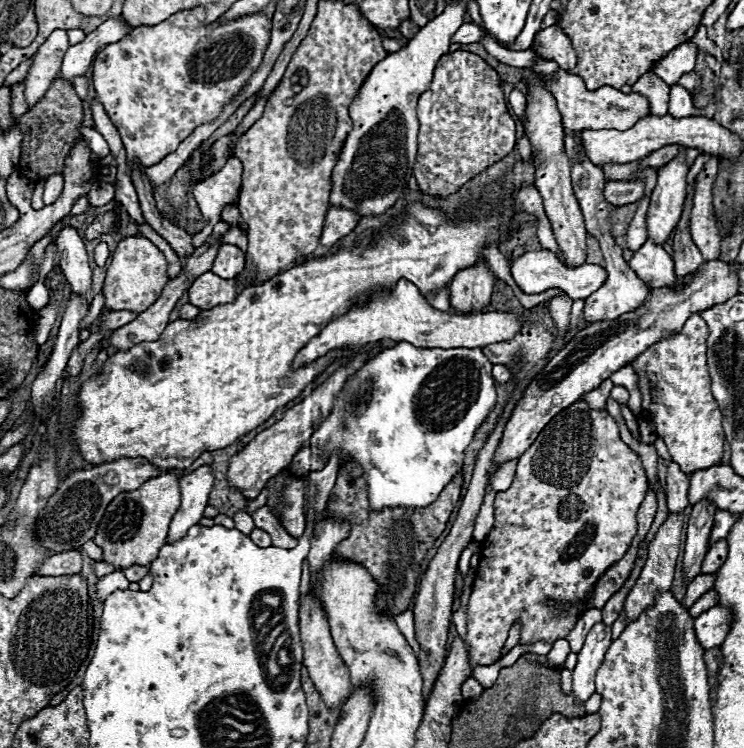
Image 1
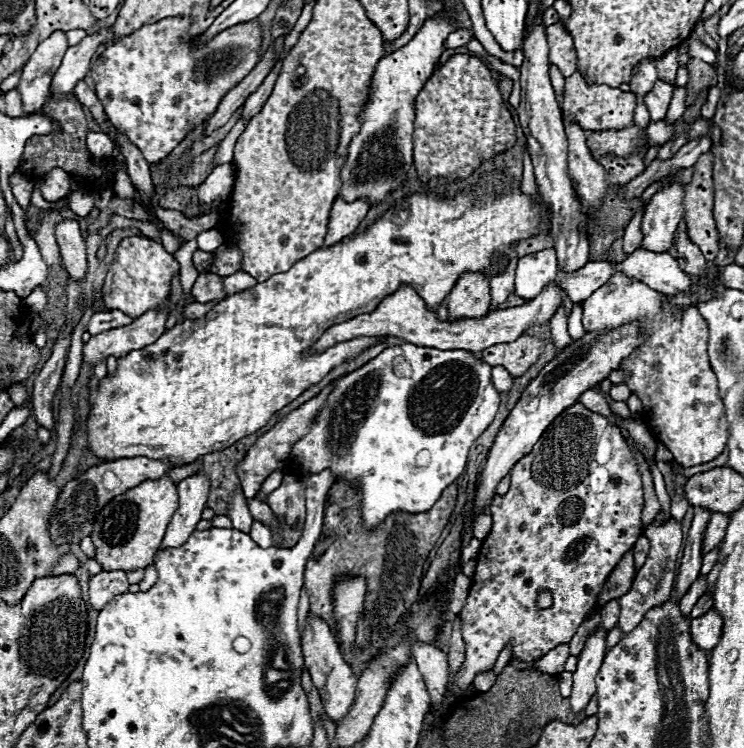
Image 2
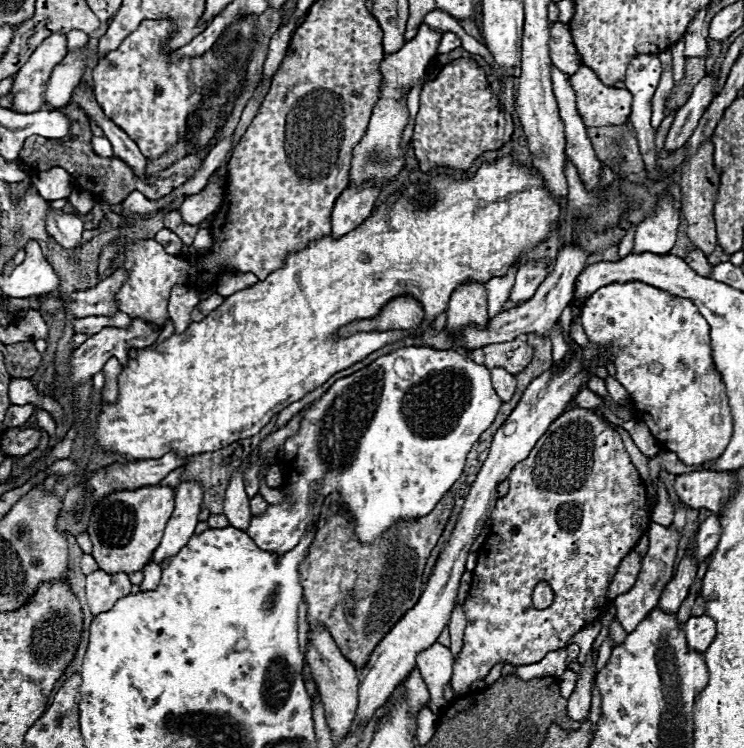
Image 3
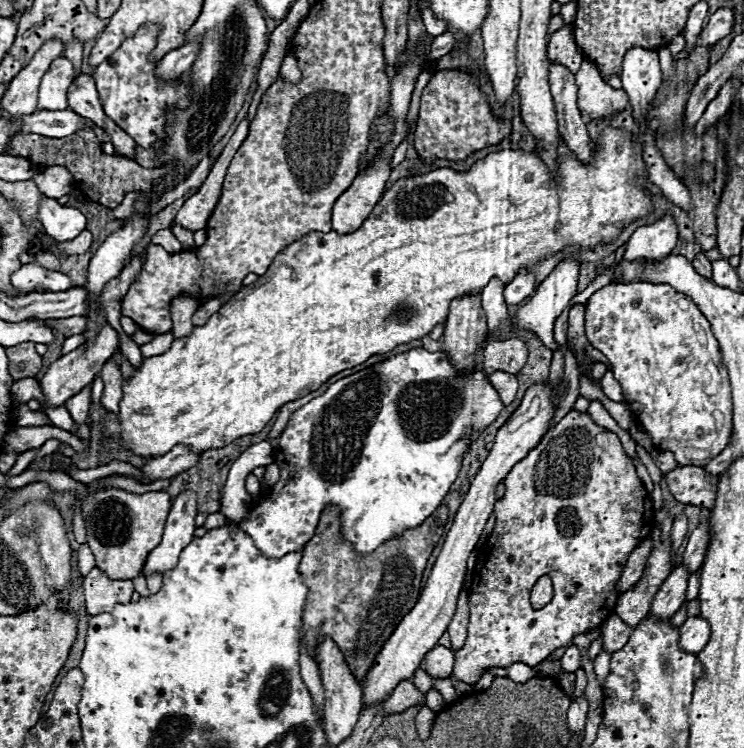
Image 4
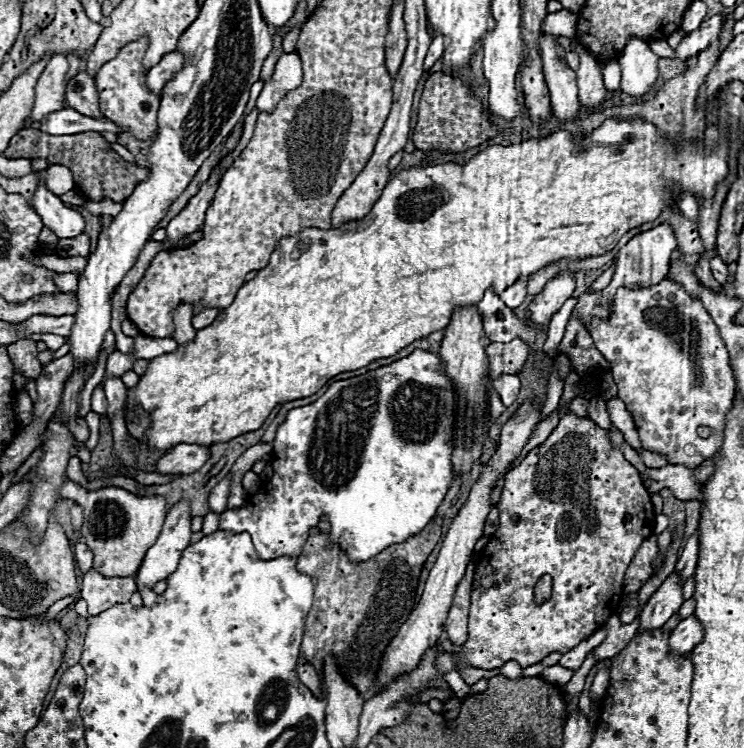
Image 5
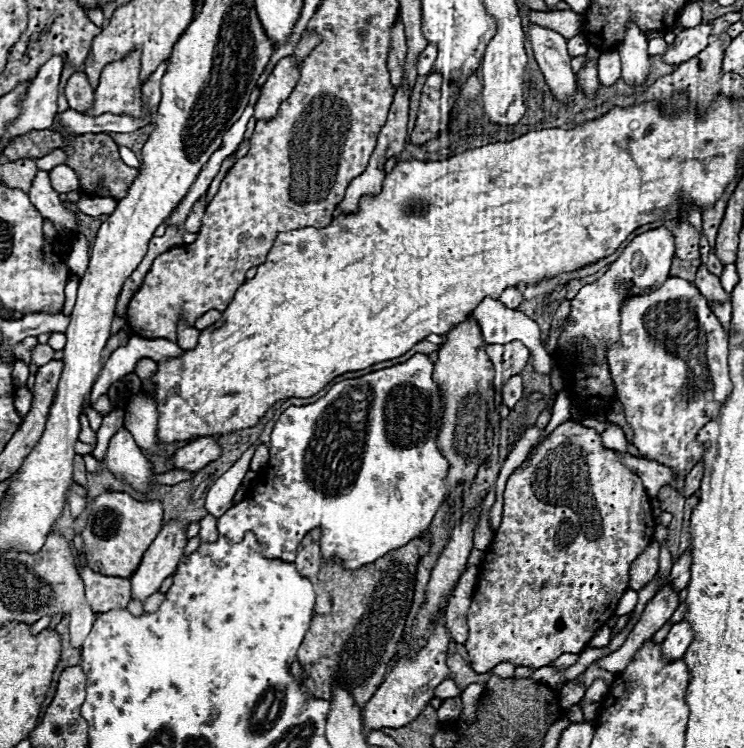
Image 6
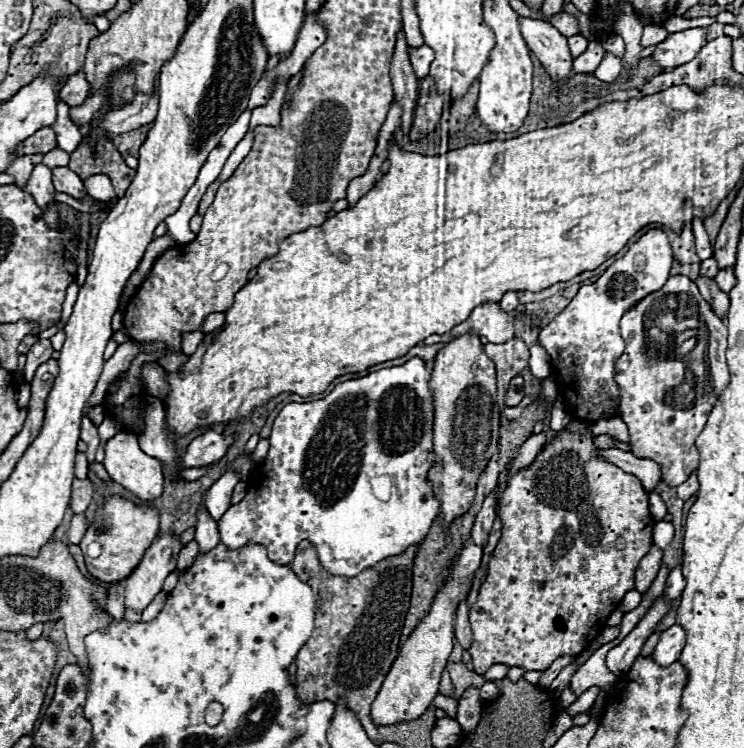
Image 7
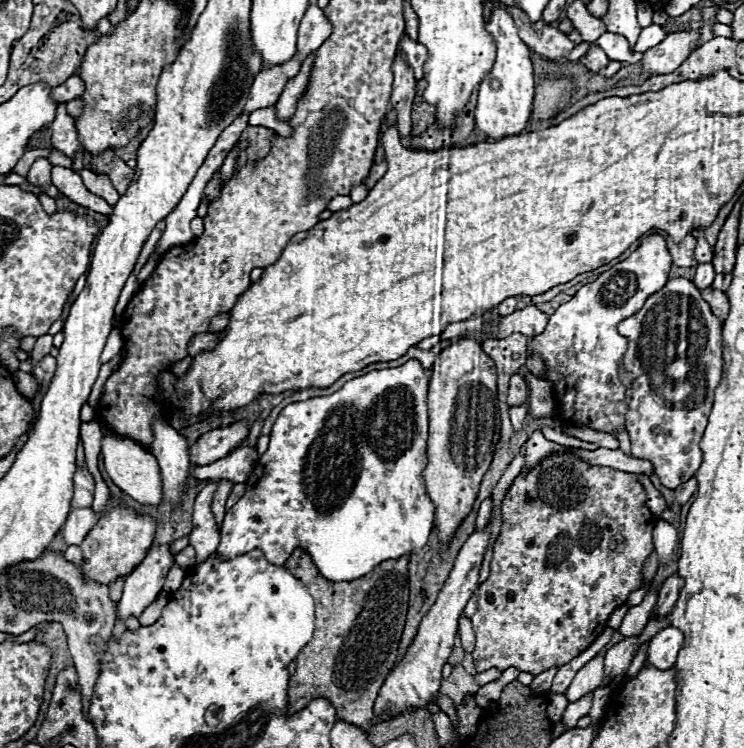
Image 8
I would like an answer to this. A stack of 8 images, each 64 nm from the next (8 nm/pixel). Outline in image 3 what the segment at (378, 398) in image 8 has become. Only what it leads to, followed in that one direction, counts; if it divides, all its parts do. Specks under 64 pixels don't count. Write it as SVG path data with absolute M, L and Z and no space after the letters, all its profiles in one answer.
M410 346L380 356L370 366L336 380L322 398L306 408L298 432L286 440L284 454L278 460L284 472L282 490L286 496L282 502L270 504L260 516L252 516L246 534L262 550L288 552L306 536L308 526L318 520L324 498L336 492L354 520L356 540L372 544L398 520L418 520L434 510L438 500L460 478L466 454L494 422L500 406L502 400L492 388L490 370L472 362L464 352Z

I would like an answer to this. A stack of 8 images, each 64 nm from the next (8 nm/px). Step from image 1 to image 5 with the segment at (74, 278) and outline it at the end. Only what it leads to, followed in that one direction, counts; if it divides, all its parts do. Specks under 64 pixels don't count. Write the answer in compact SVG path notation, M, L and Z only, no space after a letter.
M42 180L34 192L34 210L40 214L44 226L48 226L58 238L74 238L84 230L82 214L68 208Z

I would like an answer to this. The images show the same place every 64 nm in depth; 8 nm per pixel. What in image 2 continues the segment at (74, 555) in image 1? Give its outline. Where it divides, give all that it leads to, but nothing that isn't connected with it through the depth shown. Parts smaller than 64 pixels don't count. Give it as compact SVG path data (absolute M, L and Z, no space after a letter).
M66 552L62 558L60 558L60 562L56 564L56 568L52 570L52 574L72 574L76 568L78 568L78 558L74 556L74 554L70 554L70 552Z

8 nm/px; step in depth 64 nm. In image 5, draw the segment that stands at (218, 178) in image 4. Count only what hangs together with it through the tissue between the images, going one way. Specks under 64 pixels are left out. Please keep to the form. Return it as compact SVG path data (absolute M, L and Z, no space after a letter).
M220 166L214 168L214 172L210 174L208 182L198 190L198 194L188 202L188 206L170 220L170 224L166 226L166 236L172 244L180 244L180 238L192 232L198 232L204 224L204 214L208 210L208 206L212 204L216 186L218 186L218 178L220 178Z

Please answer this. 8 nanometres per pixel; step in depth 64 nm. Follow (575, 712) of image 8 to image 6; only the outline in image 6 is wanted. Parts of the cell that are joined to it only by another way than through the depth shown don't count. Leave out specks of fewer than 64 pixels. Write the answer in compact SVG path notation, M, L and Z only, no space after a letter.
M594 680L594 684L588 686L584 698L578 702L578 706L582 708L582 704L586 704L586 702L600 702L606 696L606 692L608 692L608 686L602 680Z

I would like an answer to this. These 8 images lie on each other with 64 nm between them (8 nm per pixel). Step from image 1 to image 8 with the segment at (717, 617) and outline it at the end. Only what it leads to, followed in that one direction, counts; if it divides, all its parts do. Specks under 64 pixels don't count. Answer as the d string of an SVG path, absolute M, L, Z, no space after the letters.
M672 626L660 630L654 634L648 642L648 652L644 664L658 668L658 670L670 670L676 662L676 654L684 644L684 634Z

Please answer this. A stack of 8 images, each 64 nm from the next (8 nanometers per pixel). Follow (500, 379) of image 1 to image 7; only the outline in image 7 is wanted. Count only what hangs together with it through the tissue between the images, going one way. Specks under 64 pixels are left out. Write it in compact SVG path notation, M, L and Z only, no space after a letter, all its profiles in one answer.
M514 376L506 394L506 406L518 406L524 398L524 386L522 386L522 376Z

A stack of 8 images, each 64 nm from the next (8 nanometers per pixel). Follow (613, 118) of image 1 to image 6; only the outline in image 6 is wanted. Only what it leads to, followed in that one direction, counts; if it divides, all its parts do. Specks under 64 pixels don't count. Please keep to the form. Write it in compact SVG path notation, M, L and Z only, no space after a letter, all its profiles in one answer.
M596 62L586 64L580 72L578 72L578 86L584 94L596 94L600 88L598 82L598 70L596 70Z

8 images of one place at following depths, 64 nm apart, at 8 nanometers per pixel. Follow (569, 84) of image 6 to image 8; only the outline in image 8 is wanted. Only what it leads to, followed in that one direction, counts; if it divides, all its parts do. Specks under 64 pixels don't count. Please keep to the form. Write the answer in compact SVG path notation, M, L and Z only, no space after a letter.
M506 6L506 10L512 14L516 26L518 26L518 34L520 38L538 54L546 56L548 60L558 62L560 58L566 58L568 52L574 48L574 42L568 40L566 34L558 32L554 26L546 24L546 22L528 22L526 14L516 8L516 6Z

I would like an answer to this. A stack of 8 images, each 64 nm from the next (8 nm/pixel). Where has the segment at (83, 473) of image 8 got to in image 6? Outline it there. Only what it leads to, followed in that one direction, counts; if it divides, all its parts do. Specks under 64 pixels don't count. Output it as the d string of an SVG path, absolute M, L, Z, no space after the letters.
M72 484L72 490L68 494L68 504L72 510L72 516L80 516L88 504L88 488L80 484Z

